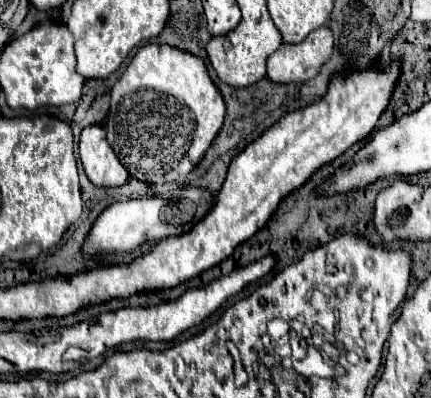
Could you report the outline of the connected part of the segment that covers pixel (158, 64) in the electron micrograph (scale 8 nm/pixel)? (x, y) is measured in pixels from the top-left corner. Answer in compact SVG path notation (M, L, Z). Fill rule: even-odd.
M150 43L132 57L128 69L112 87L112 107L104 121L104 129L108 133L110 147L120 163L128 169L130 177L148 185L172 183L180 177L186 177L202 161L224 123L224 111L224 99L208 77L206 65L200 57L170 45Z

